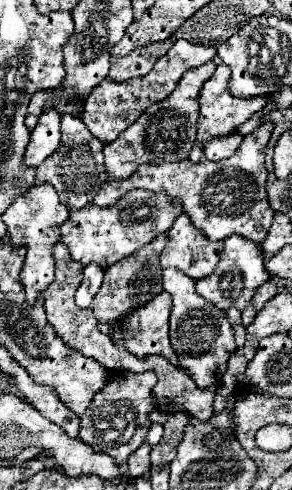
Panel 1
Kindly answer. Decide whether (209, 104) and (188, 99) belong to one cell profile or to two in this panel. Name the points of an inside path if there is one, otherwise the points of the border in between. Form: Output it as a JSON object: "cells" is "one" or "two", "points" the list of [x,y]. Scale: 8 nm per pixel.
{"cells":"two","points":[[189,159],[190,150],[192,150],[197,140],[197,121],[199,118],[200,92],[201,89],[204,87],[204,84],[214,75],[217,66]]}

